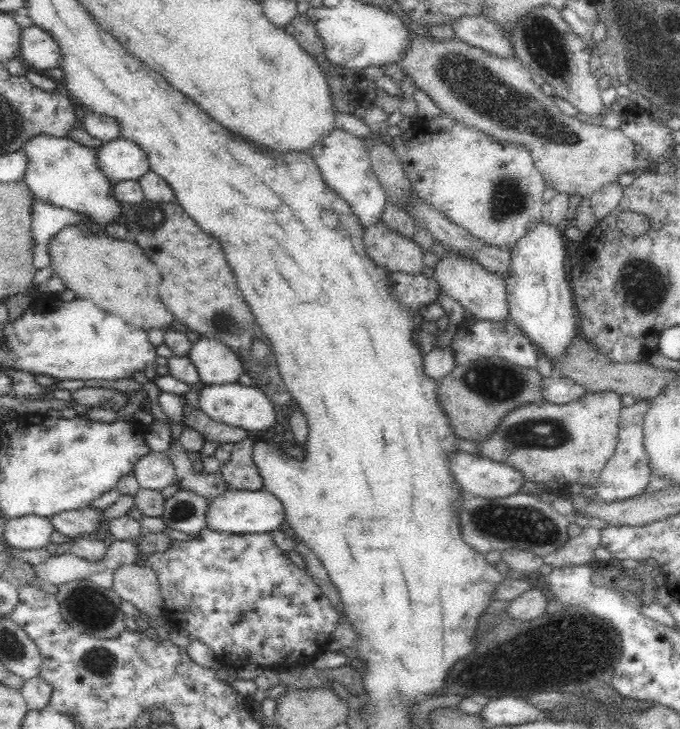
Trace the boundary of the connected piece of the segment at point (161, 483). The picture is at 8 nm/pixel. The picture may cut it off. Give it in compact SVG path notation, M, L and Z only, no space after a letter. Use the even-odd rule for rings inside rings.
M150 452L142 456L132 472L140 488L161 491L175 482L175 468L165 452Z

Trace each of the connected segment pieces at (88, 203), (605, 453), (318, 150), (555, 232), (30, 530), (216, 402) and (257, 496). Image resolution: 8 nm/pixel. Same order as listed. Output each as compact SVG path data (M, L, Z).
M38 134L30 138L21 150L28 157L23 181L32 194L44 204L84 215L90 224L76 224L78 231L84 231L84 235L102 237L107 225L115 224L121 218L122 203L112 193L114 183L98 169L97 149L84 146L70 137Z
M588 391L584 396L566 404L530 402L508 412L490 434L488 440L478 440L478 455L510 465L524 475L524 482L542 482L552 495L568 490L572 484L595 486L600 471L614 454L618 442L617 422L622 410L620 393Z
M334 127L312 145L310 153L320 169L324 183L348 201L364 229L381 222L387 196L372 170L365 139L356 137L342 128Z
M540 221L532 232L511 246L510 268L505 276L509 316L516 327L537 344L552 365L566 354L566 347L578 334L578 319L571 284L566 281L564 240L560 230Z
M38 515L11 518L2 527L2 536L15 549L43 549L54 532L52 521Z
M238 381L230 384L206 385L197 394L199 408L212 420L224 422L230 426L246 428L251 432L273 428L276 423L276 408L263 390L256 385L242 385Z
M228 488L224 495L217 497L206 510L206 527L214 531L232 534L252 534L279 530L285 523L282 502L272 493L260 490L236 490Z

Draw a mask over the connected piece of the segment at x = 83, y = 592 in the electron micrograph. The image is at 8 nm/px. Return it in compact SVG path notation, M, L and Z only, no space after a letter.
M76 579L58 585L55 597L60 605L61 617L80 634L108 640L120 636L127 629L124 623L125 614L120 607L122 599L113 587L106 589L90 580Z

